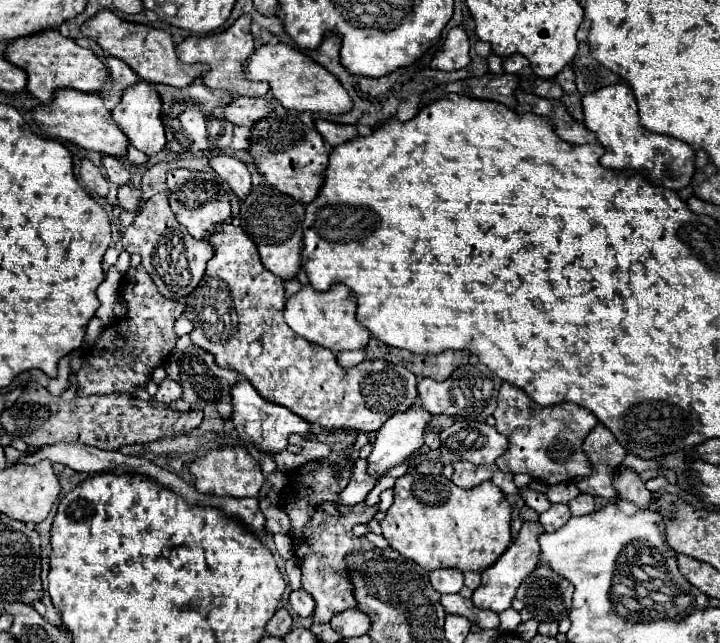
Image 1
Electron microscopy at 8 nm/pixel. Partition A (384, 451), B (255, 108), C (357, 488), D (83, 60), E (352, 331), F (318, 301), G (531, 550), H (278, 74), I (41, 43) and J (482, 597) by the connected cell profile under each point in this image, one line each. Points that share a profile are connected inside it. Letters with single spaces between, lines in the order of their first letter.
A
B
C
D I
E F
G J
H

